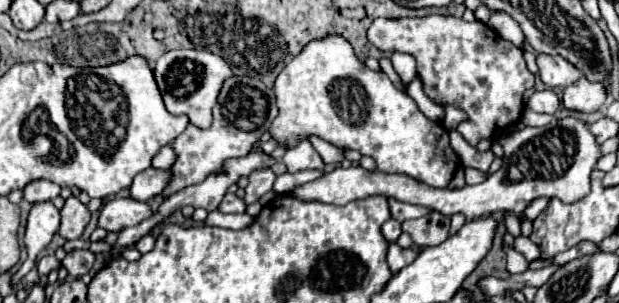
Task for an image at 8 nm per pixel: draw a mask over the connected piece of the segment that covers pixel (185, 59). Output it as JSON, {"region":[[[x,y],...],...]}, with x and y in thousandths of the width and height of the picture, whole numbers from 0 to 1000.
{"region":[[[275,165],[258,185],[249,218],[249,257],[275,376],[300,376],[320,422],[333,422],[342,403],[342,356],[352,323],[359,271],[375,244],[372,218],[349,178],[330,165]]]}

